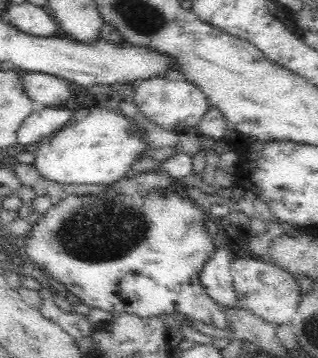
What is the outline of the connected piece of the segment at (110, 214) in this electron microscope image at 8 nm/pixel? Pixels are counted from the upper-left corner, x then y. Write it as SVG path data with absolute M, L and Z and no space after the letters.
M160 169L158 171L146 171L136 174L131 179L124 177L119 179L113 186L107 185L99 188L99 190L107 190L103 194L75 196L71 195L63 200L60 200L56 205L53 205L49 210L32 225L32 229L25 237L25 252L29 254L29 258L37 264L38 268L45 268L55 280L61 282L67 287L68 292L71 295L76 296L81 304L87 305L89 308L97 308L110 313L125 312L129 314L135 314L141 318L147 318L148 316L157 316L159 314L173 314L175 312L181 312L181 314L187 314L191 319L199 320L205 324L211 324L221 329L230 329L230 324L227 322L223 310L217 302L213 301L205 292L203 285L199 282L199 272L201 272L201 266L205 264L205 258L209 258L209 254L213 254L215 250L215 244L211 235L205 231L203 222L206 220L205 212L201 206L197 206L187 198L177 195L177 193L171 193L169 196L161 195L161 188L167 190L173 190L181 187L179 184L173 184L173 180L176 178L169 177L163 173Z

